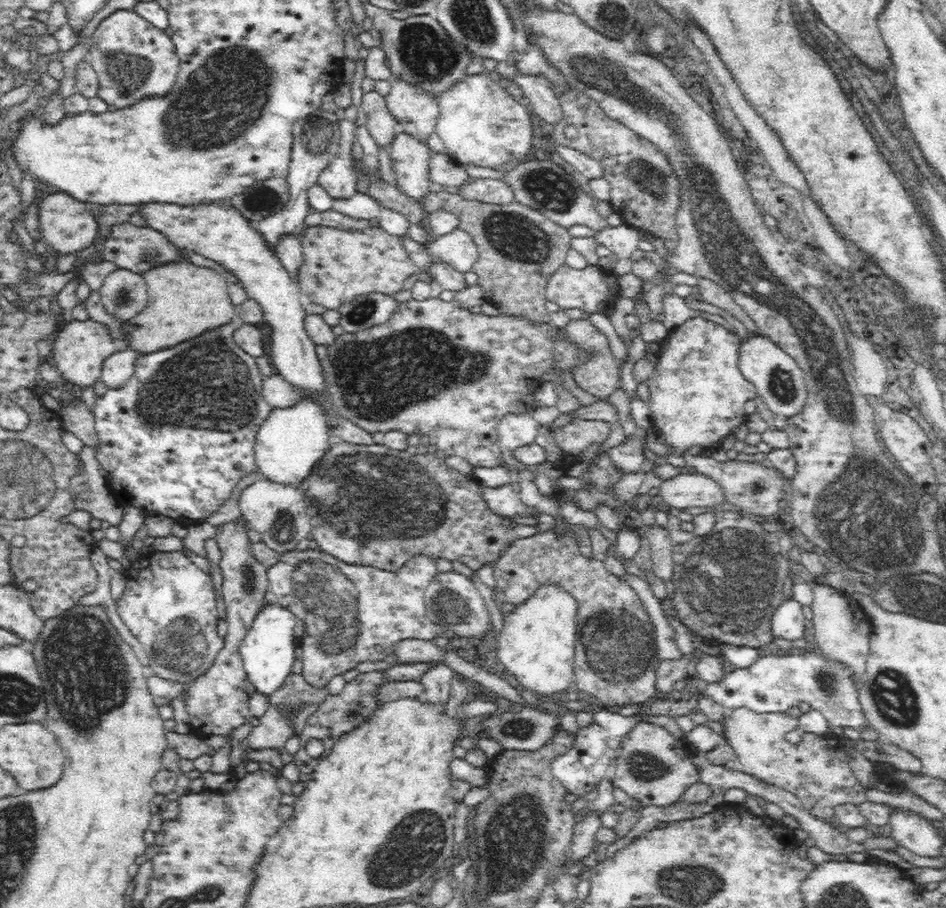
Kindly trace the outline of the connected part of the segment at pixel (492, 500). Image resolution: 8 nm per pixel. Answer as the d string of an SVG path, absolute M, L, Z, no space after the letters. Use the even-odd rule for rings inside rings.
M506 483L494 488L484 487L484 497L488 507L500 516L534 516L537 512L533 506L528 506L522 502L520 495L514 484Z

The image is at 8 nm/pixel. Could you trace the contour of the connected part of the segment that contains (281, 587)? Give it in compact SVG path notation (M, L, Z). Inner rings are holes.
M295 548L293 551L285 552L280 557L280 562L274 564L266 571L266 576L269 582L268 590L272 591L276 595L276 600L284 607L288 607L290 611L296 613L296 617L303 620L305 624L304 639L301 647L303 651L302 661L302 673L301 676L313 686L326 686L328 680L332 676L343 675L351 669L356 669L356 666L362 662L376 662L384 661L388 655L394 654L395 647L398 642L402 640L409 640L411 638L419 638L420 640L433 640L433 638L440 638L440 636L450 635L450 631L444 626L435 625L427 615L427 606L425 601L425 592L431 582L438 576L439 571L436 567L436 562L428 556L414 556L412 560L408 560L408 563L404 564L398 572L391 573L385 570L377 570L377 568L370 568L368 566L352 566L346 564L320 549L306 549L300 550Z

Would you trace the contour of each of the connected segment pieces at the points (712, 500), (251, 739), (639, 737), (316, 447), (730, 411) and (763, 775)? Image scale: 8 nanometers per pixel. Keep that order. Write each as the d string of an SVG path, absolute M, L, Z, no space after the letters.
M682 471L673 478L663 480L653 493L662 498L661 507L664 509L670 506L672 508L680 508L680 510L690 507L710 507L722 504L725 501L725 495L719 484L715 480L698 472L690 473Z
M270 705L258 720L260 724L254 726L252 733L243 740L250 749L281 749L286 746L286 740L294 736L292 723L282 715L282 711L278 711L276 706Z
M641 723L622 738L609 779L614 787L642 802L645 807L667 807L677 802L691 784L701 782L693 757L688 756L680 741L664 728L650 723Z
M309 398L300 400L294 408L272 410L270 418L260 426L256 436L255 455L258 470L263 478L278 483L299 485L306 481L333 440L321 408L313 404Z
M702 317L690 318L669 331L661 341L658 361L646 384L650 389L651 419L655 432L664 440L664 446L672 454L686 456L688 448L710 448L716 441L732 433L745 422L744 404L756 398L756 389L738 370L737 348L740 339L726 327Z
M738 708L729 712L730 716L723 722L724 742L734 753L738 768L746 774L792 793L804 808L824 821L836 821L834 810L840 804L860 806L867 801L865 787L848 764L844 766L844 776L840 772L840 756L836 756L840 752L840 746L836 750L837 736L805 732L800 742L793 744L786 740L786 734L799 726L798 715L792 711L760 713Z

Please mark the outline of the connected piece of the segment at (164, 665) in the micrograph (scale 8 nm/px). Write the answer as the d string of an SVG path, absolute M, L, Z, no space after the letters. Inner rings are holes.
M154 551L149 555L143 556L142 558L137 558L133 563L130 564L129 568L126 570L126 586L122 594L122 597L116 601L116 610L121 618L121 620L128 626L130 632L138 639L142 644L142 647L146 650L148 656L149 671L155 674L159 678L166 679L168 681L178 682L178 683L192 683L198 678L204 677L210 671L210 662L214 660L220 650L226 647L226 642L224 642L224 637L218 636L218 628L215 627L216 618L218 618L218 594L214 590L214 582L210 574L204 570L201 570L196 563L192 562L185 553L180 551Z

